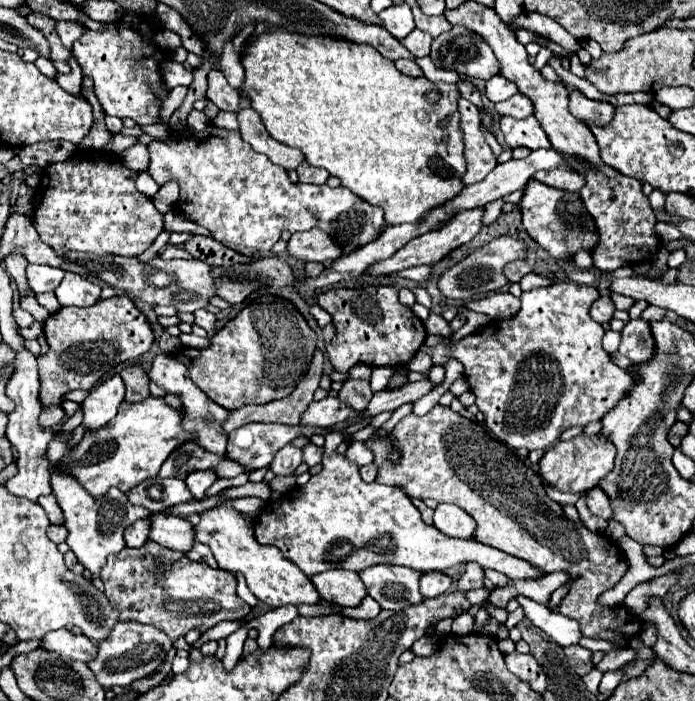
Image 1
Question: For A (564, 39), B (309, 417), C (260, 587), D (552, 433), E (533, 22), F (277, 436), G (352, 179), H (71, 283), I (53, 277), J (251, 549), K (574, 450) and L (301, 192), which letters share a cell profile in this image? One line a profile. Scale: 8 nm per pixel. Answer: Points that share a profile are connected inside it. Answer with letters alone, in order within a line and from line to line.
A E
B
C J
D
F
G
H
I
K
L

